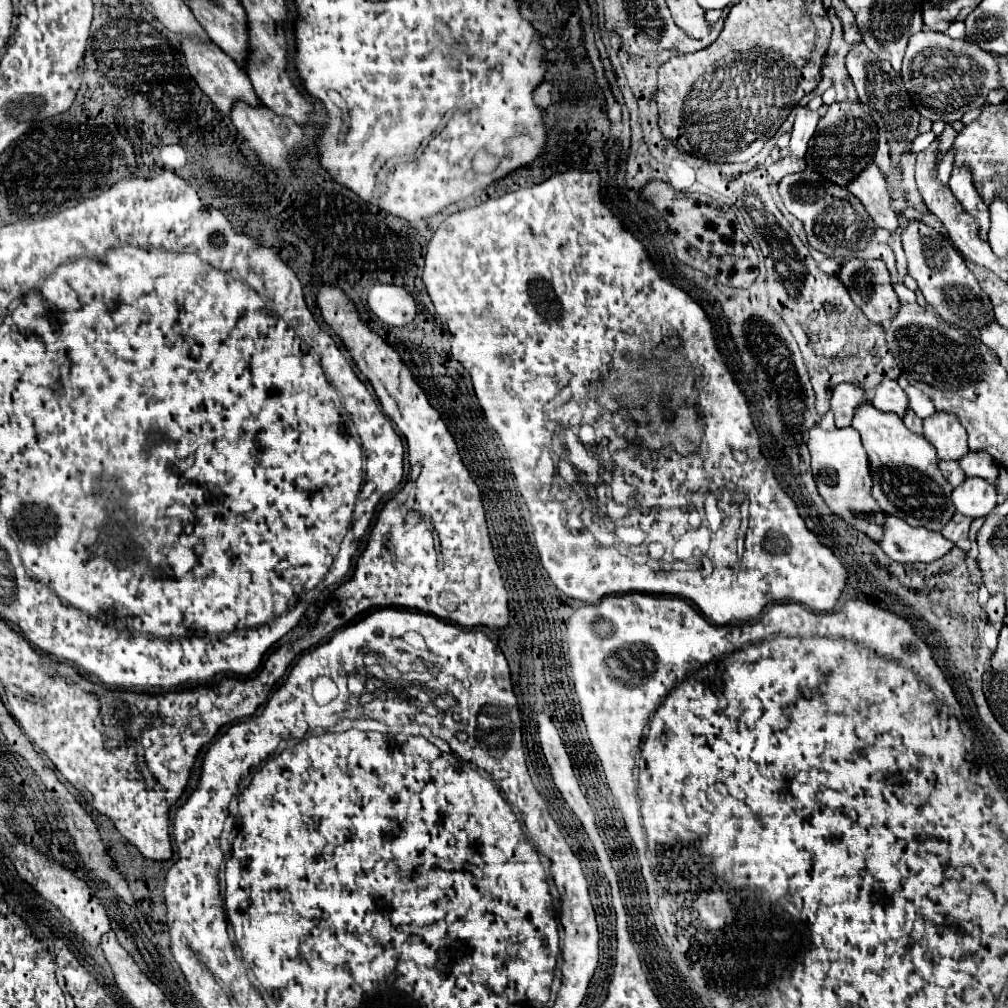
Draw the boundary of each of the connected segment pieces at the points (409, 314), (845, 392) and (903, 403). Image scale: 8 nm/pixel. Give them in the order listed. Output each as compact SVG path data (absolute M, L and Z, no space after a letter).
M374 285L368 293L368 309L388 325L408 325L416 317L412 295L398 285Z
M840 383L832 395L832 411L836 415L836 425L850 427L856 407L862 403L866 403L866 397L860 387L852 383Z
M886 379L886 381L882 381L880 387L876 387L872 405L878 411L896 413L898 417L904 417L906 411L908 411L908 397L906 397L906 393L900 389L900 385L896 381Z

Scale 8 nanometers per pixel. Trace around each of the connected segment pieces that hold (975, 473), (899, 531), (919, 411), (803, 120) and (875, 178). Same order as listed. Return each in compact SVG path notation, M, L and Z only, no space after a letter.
M968 451L960 459L960 467L968 477L982 477L990 483L998 479L998 465L994 463L994 459L990 459L990 455L986 455L986 451L978 451L978 453Z
M886 515L880 547L890 559L898 563L930 563L944 557L954 547L954 543L950 543L938 531L910 527L900 517Z
M908 387L906 389L908 397L910 397L910 409L920 417L926 419L930 417L930 413L934 413L934 403L930 399L926 399L926 395L922 395L922 391L918 391L916 387Z
M798 107L794 127L792 127L792 139L790 139L790 153L804 157L808 149L808 141L816 131L818 125L818 111L810 111L808 107Z
M870 163L870 167L862 171L862 175L856 175L848 183L848 191L864 203L874 223L878 223L878 228L896 231L898 217L892 209L892 199L886 189L886 177L876 163Z

